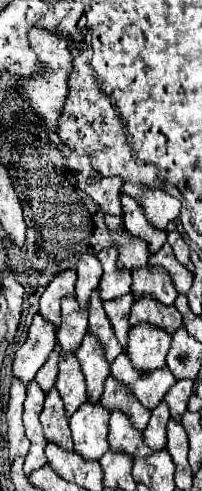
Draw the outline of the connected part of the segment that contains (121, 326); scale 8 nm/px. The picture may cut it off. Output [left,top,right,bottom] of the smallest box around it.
[103,293,135,347]

